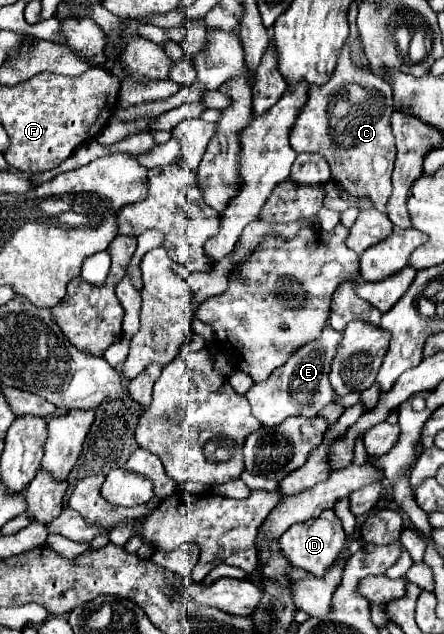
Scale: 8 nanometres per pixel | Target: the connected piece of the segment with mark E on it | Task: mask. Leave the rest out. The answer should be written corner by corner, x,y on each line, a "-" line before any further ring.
329,324
323,326
319,338
315,342
309,342
301,346
287,364
279,366
265,382
259,382
247,390
247,400
253,408
253,416
263,424
263,426
279,426
285,418
297,414
299,410
321,410
327,406
333,398
333,386
329,384
329,372
331,372
331,362
335,358
337,344
341,342
341,332
333,330

